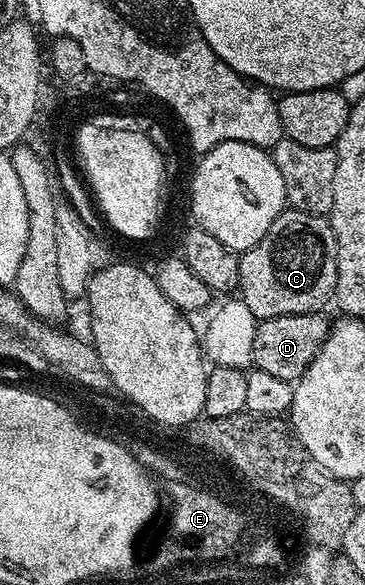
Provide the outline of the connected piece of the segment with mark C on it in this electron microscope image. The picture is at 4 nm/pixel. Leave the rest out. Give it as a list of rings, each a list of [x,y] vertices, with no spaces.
[[[293,208],[282,211],[280,216],[268,228],[264,240],[251,250],[241,251],[238,259],[238,289],[242,302],[248,304],[252,316],[259,320],[293,314],[316,314],[322,305],[333,299],[338,279],[338,245],[336,236],[330,227],[329,217],[320,214],[300,212]]]

